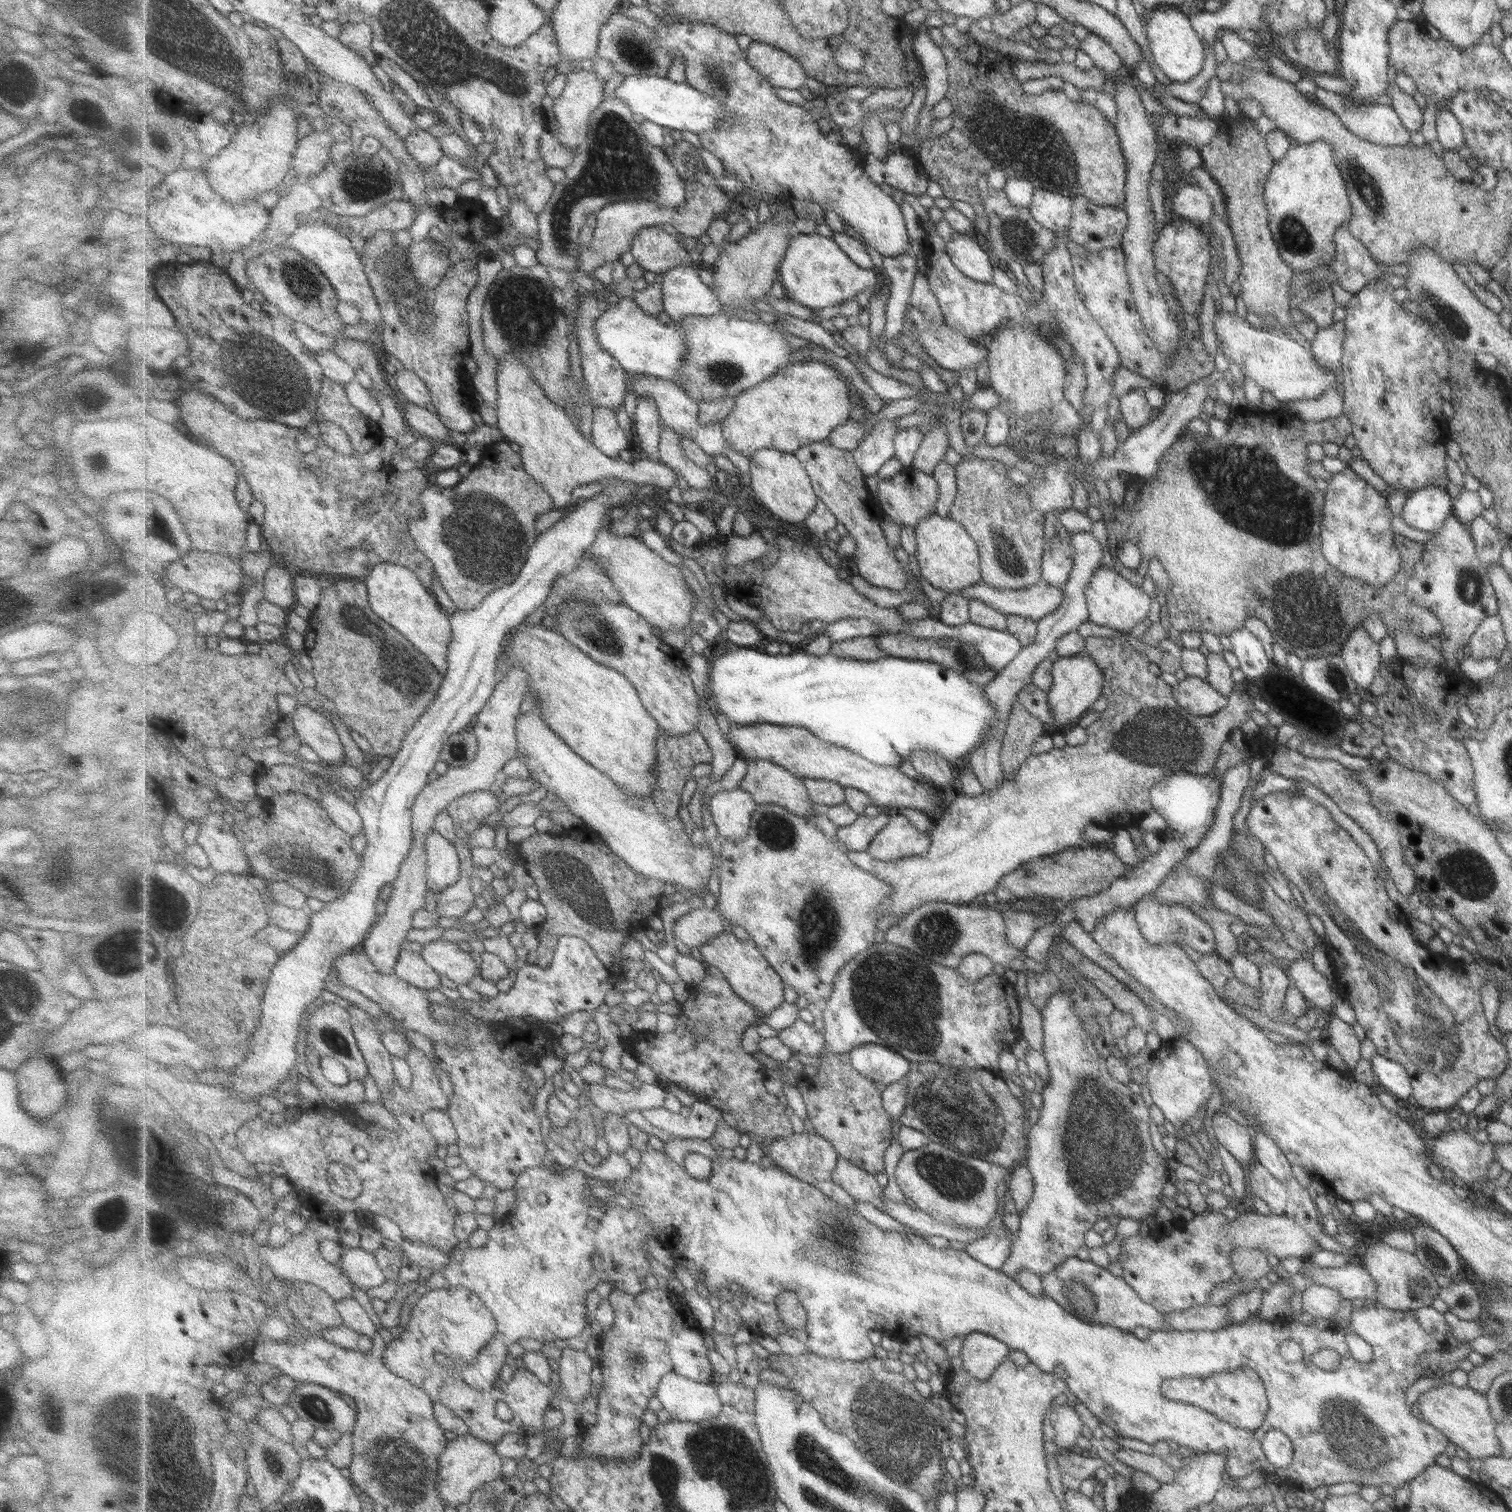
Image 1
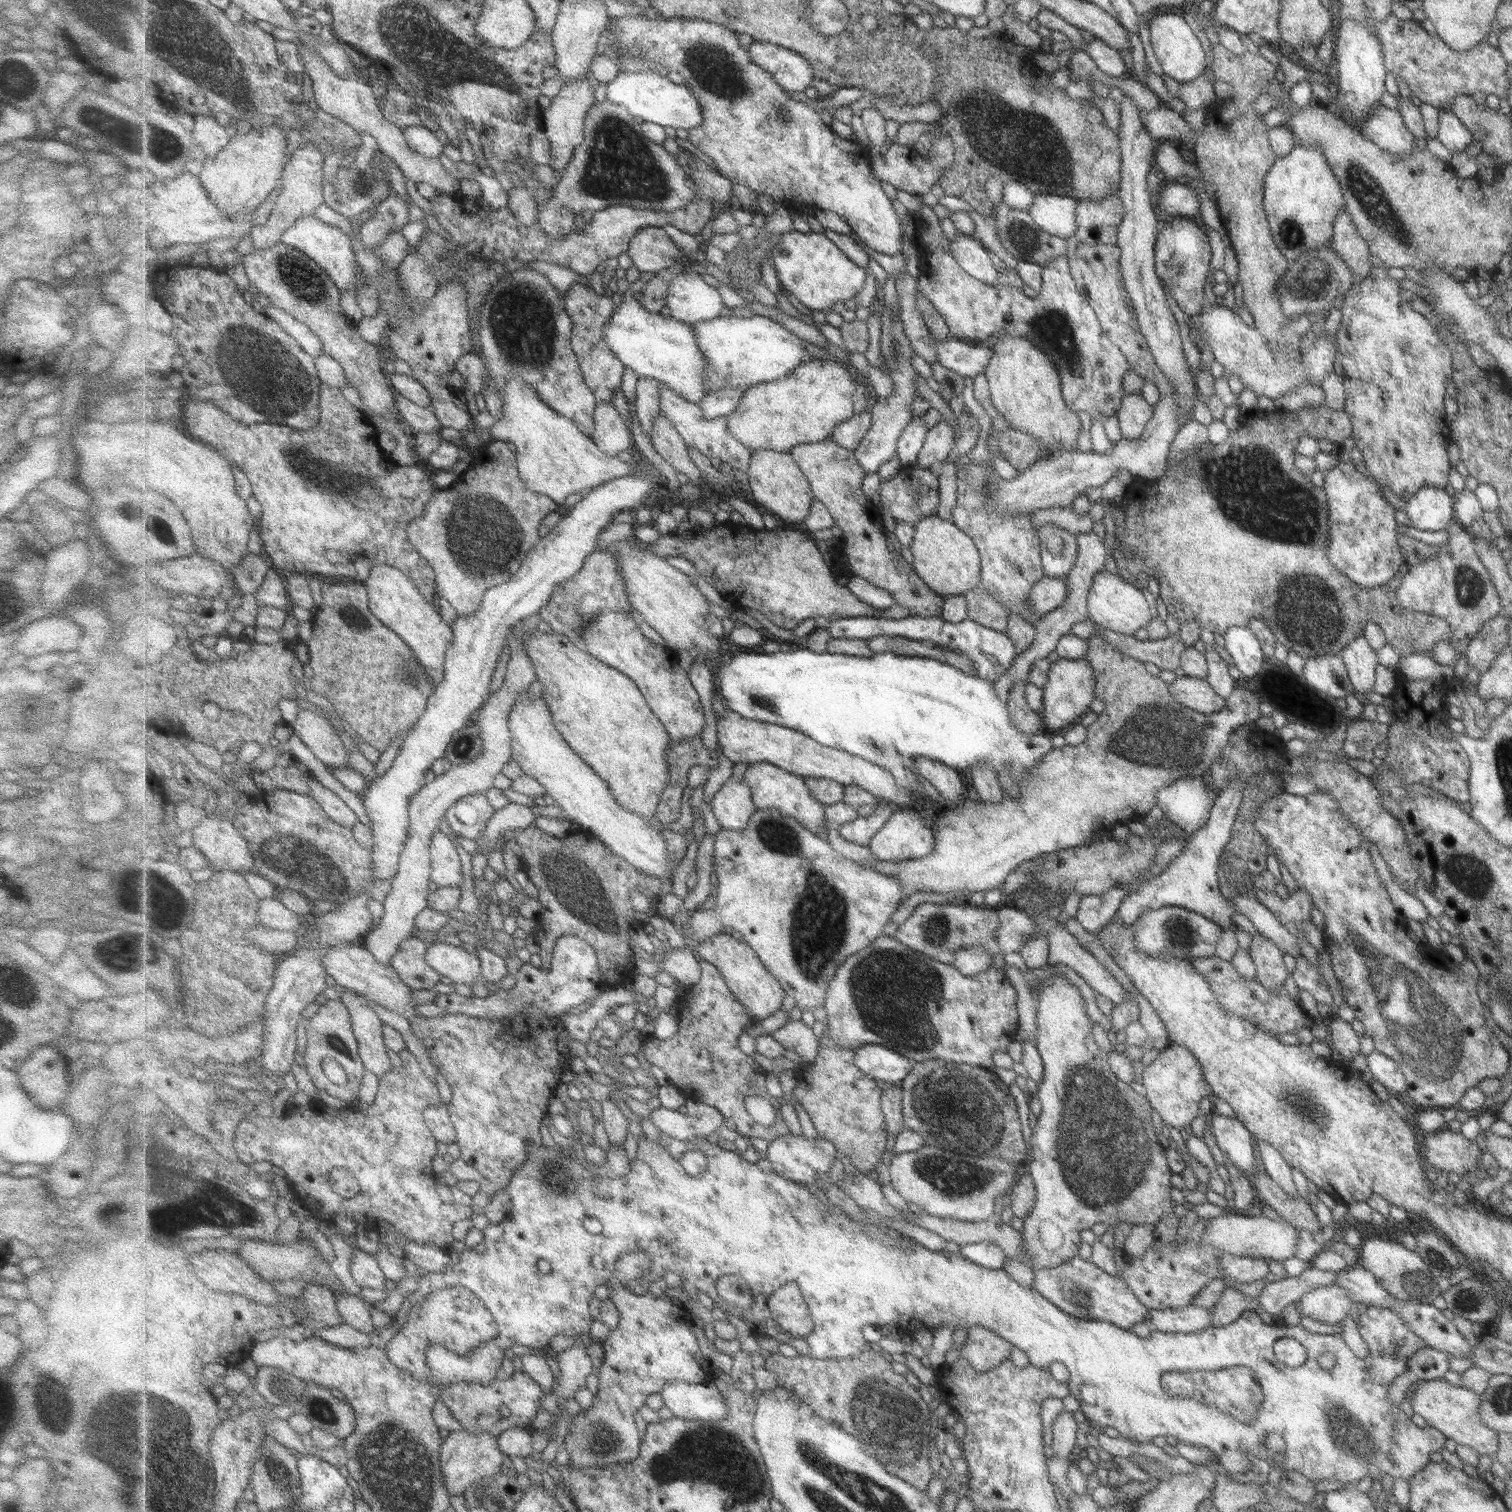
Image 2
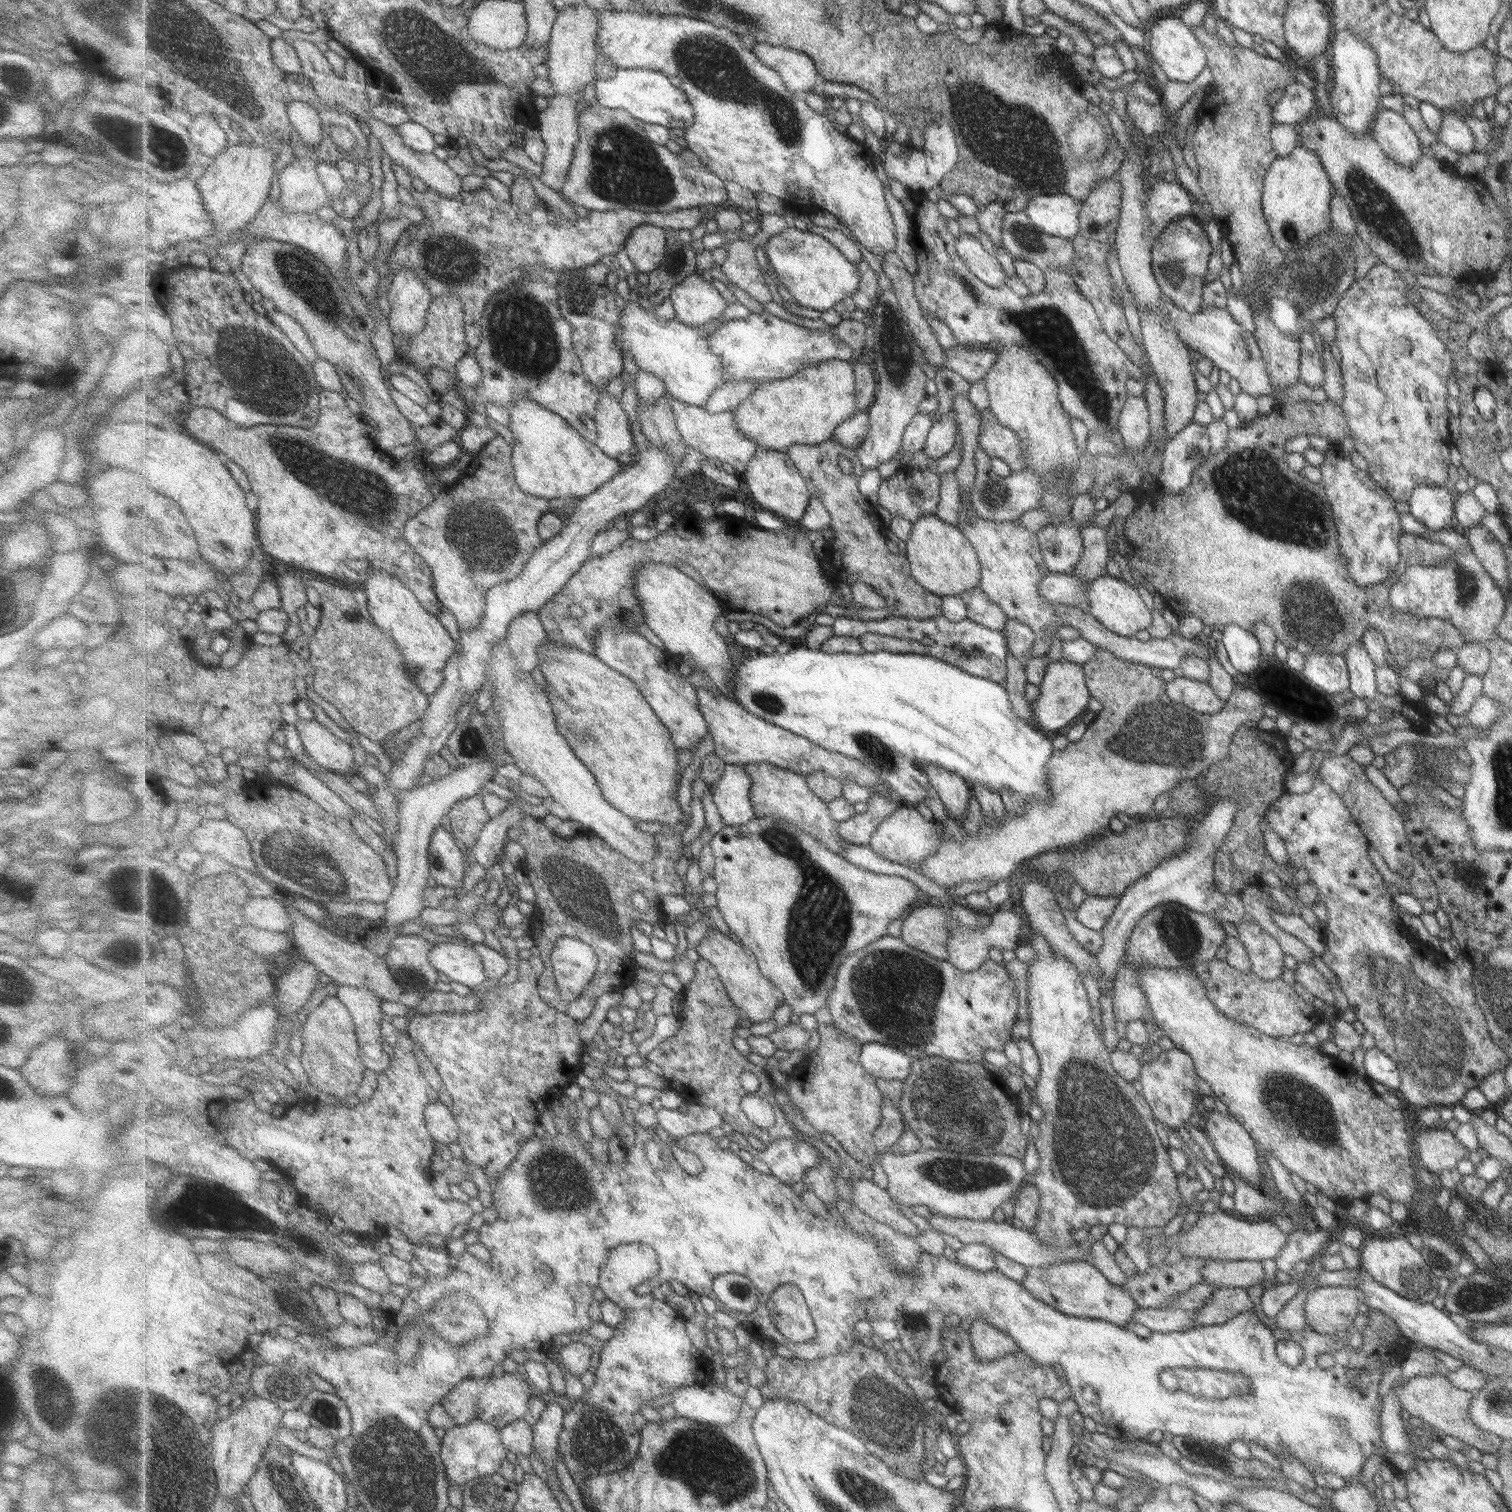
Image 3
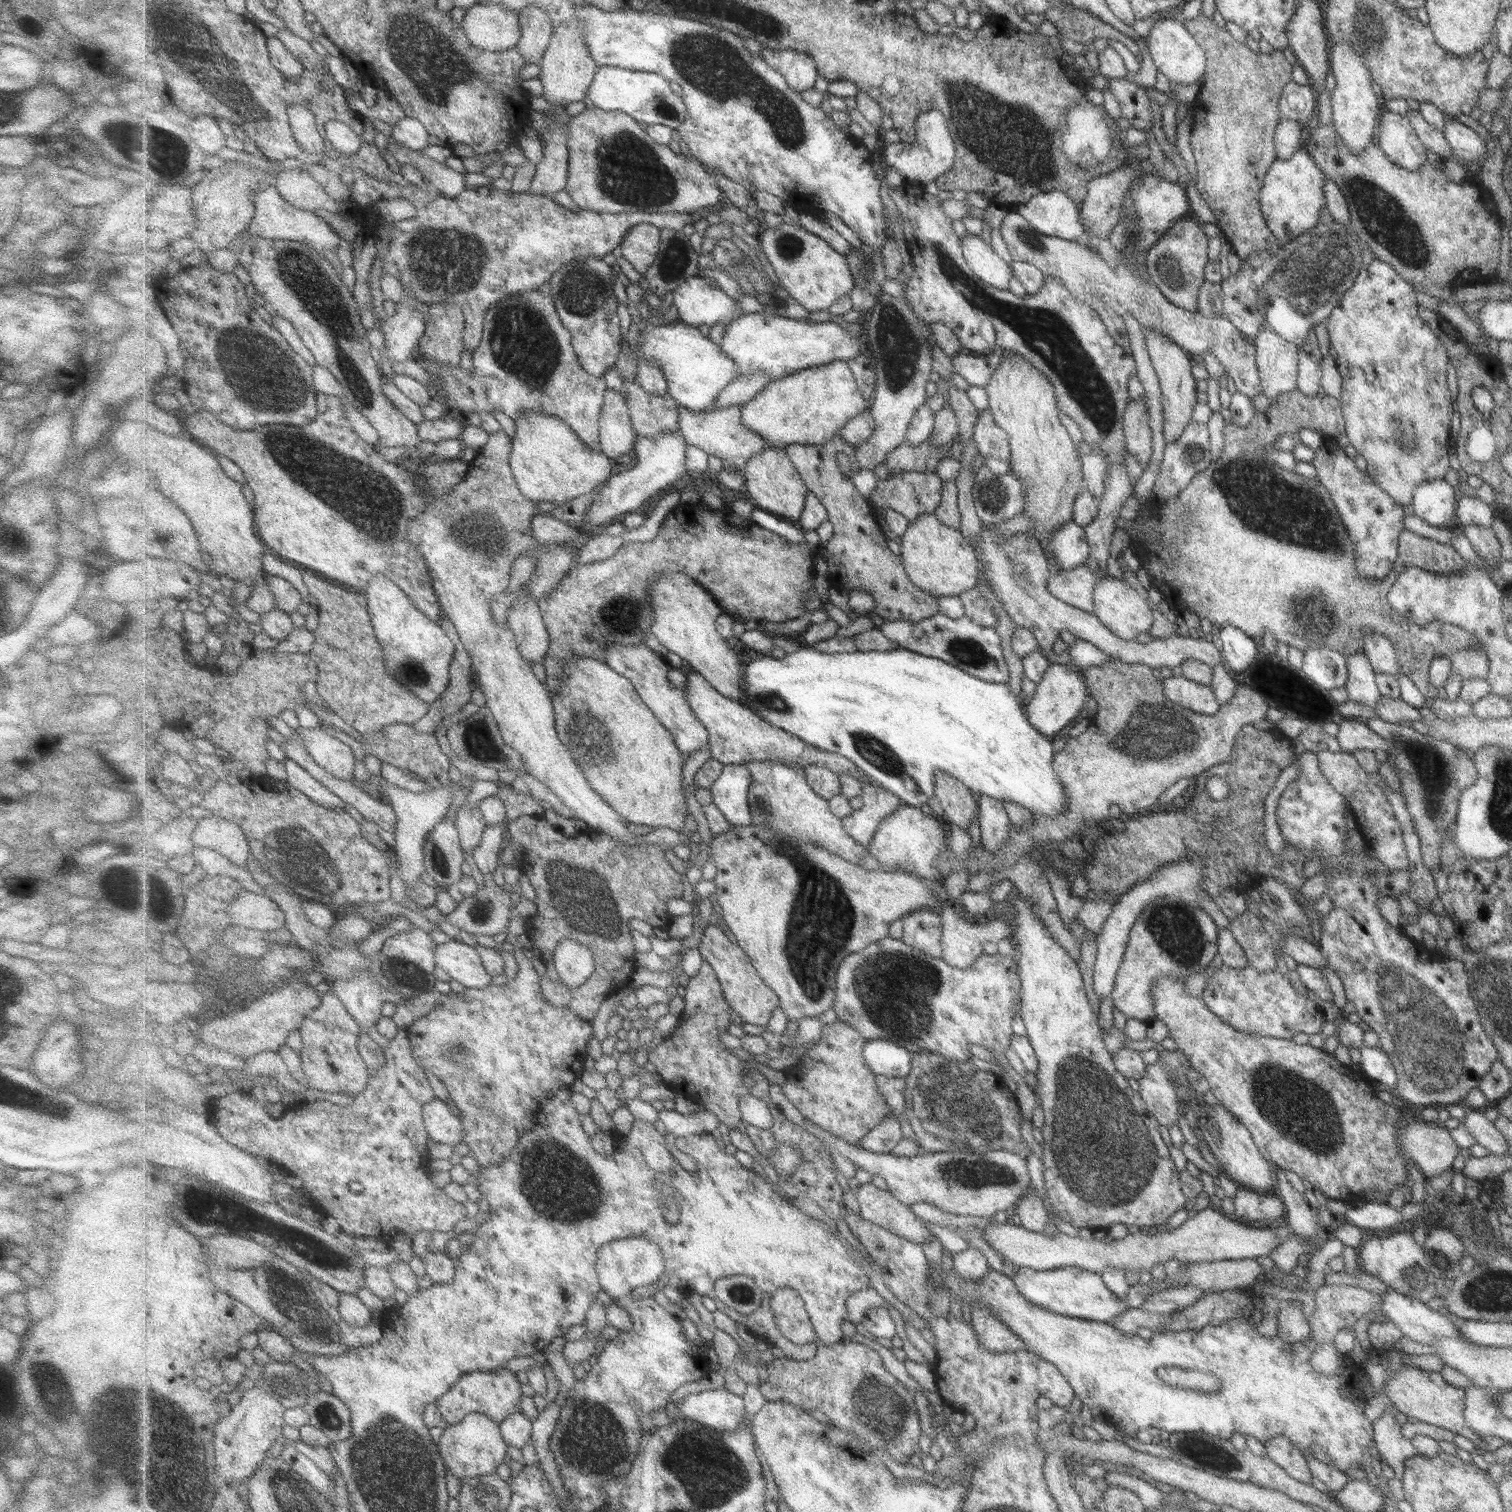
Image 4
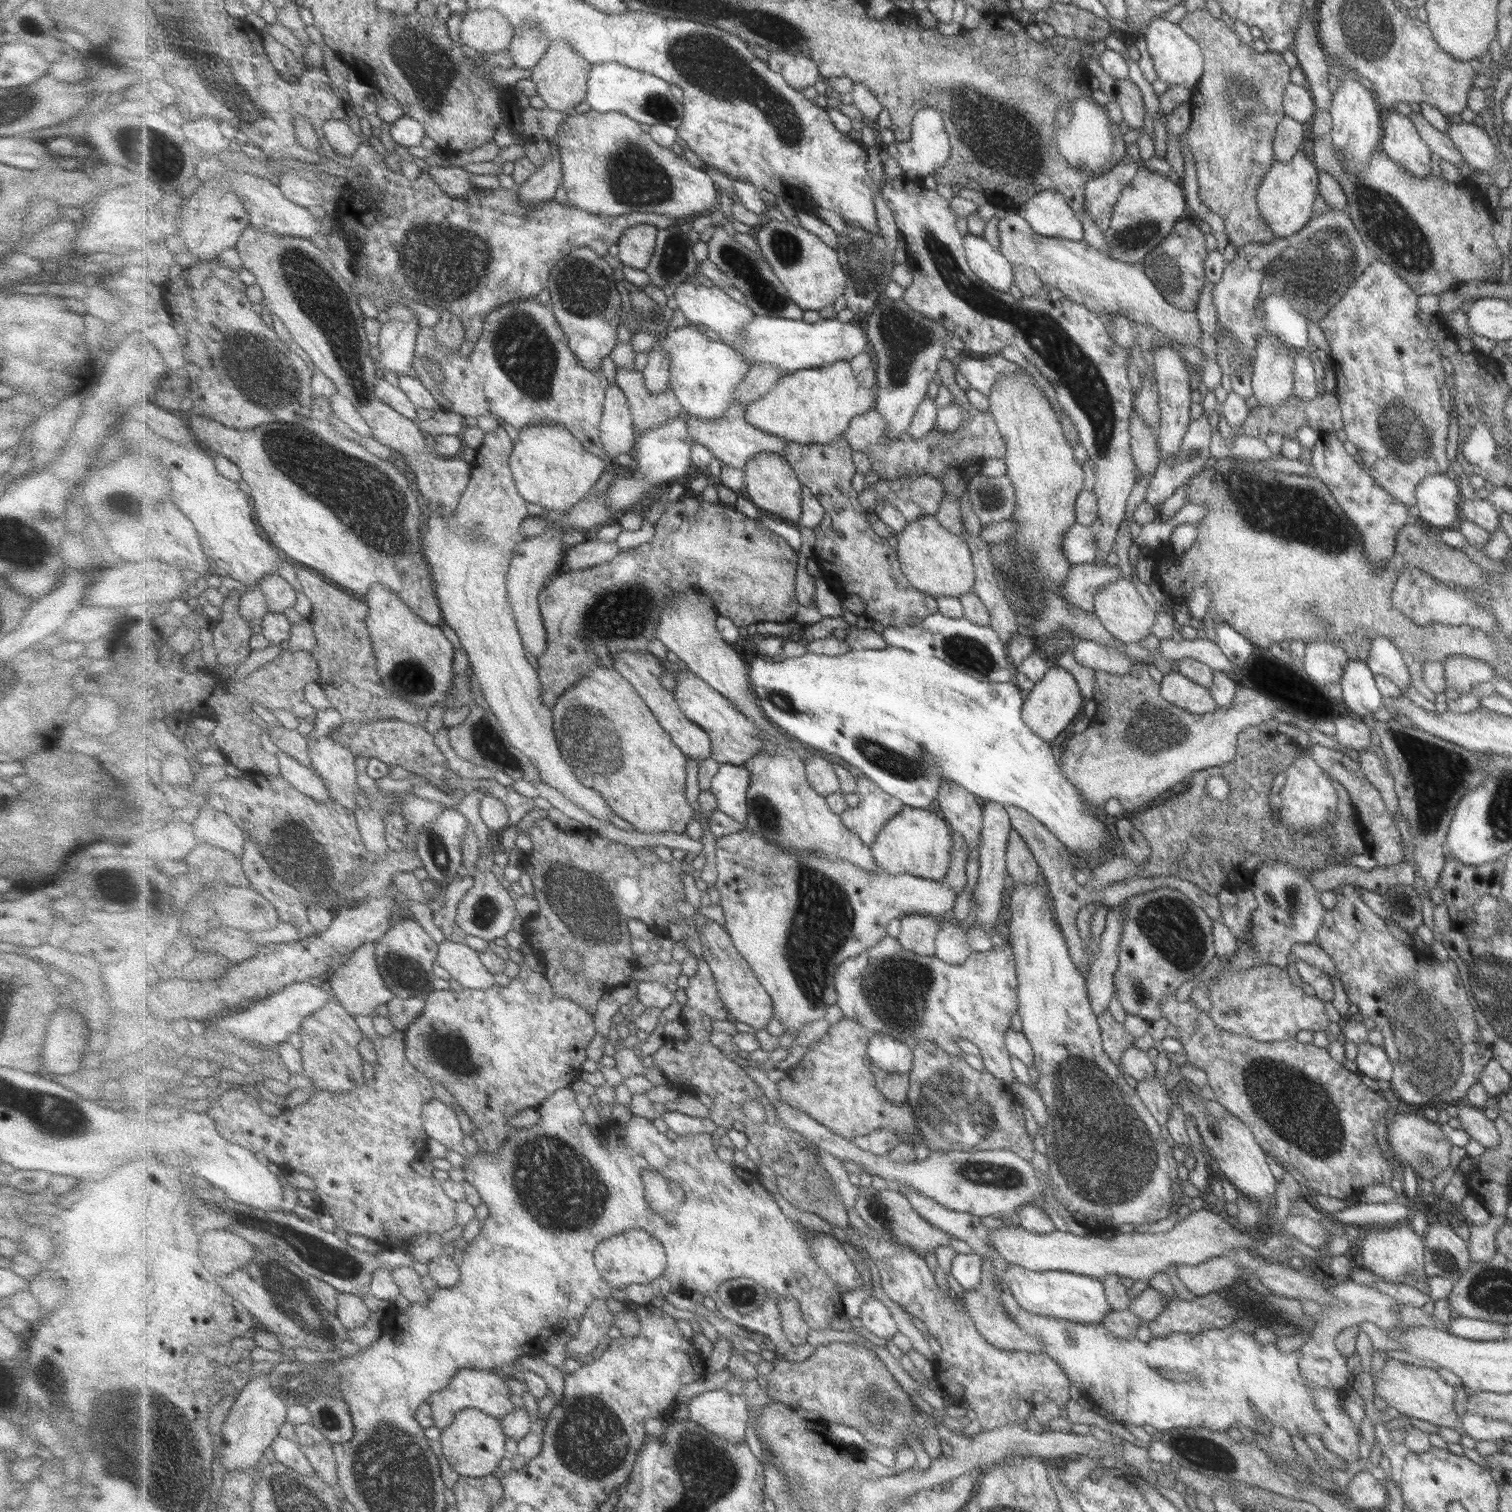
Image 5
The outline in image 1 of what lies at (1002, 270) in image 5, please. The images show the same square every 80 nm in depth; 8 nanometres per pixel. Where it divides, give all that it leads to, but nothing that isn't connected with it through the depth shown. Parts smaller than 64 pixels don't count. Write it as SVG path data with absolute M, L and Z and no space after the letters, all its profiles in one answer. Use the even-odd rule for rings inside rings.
M954 231L946 242L949 257L965 276L983 283L991 283L996 261L986 246L971 236Z

